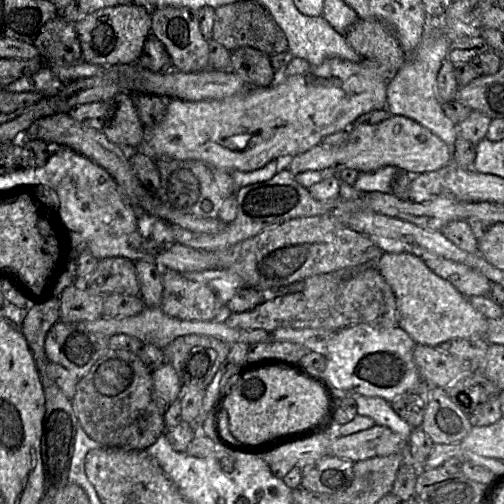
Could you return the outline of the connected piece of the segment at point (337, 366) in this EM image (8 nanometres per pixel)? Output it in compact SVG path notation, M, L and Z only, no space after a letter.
M351 325L335 331L329 339L324 375L337 392L380 397L390 403L422 381L413 358L415 346L415 341L400 326Z

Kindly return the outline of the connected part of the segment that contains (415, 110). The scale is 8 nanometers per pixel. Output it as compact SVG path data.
M447 35L422 41L414 55L390 80L387 88L387 110L392 115L406 116L428 128L443 140L453 153L459 135L459 124L454 123L444 114L437 95L437 76L447 59L451 44L452 39Z

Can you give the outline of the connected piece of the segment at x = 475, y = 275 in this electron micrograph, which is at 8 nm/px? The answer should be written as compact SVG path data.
M424 255L422 259L428 268L449 281L464 296L488 295L492 282L472 268L435 255Z

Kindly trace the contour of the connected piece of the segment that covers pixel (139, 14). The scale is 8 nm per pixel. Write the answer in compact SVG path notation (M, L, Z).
M136 4L106 7L88 14L75 23L82 60L101 66L137 62L151 34L152 12Z

